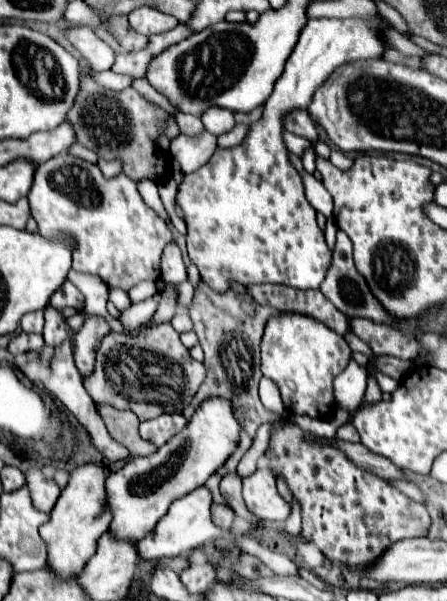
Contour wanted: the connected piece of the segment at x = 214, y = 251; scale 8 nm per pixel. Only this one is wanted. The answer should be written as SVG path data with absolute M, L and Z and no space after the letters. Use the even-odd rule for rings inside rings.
M351 17L351 19L309 19L307 25L305 25L305 29L303 29L301 35L299 35L299 41L297 41L297 45L295 45L291 57L287 59L287 65L285 65L283 75L277 79L273 93L271 93L269 99L265 101L263 117L261 117L257 123L251 125L251 131L249 131L247 139L245 139L241 145L231 147L231 149L221 149L221 147L219 147L219 149L213 153L213 157L209 159L209 163L205 163L201 169L197 169L197 171L191 173L191 175L185 175L185 179L183 179L183 183L179 185L179 191L177 191L177 201L179 201L179 205L181 205L183 213L185 213L185 221L187 221L187 249L189 249L191 261L199 267L199 273L201 273L203 281L205 281L211 289L215 289L215 291L227 291L231 279L235 279L235 281L239 281L239 283L245 283L245 285L251 285L251 283L255 283L255 281L261 281L261 283L289 285L289 287L303 289L303 291L305 291L305 289L319 289L319 285L323 283L325 273L327 273L329 265L331 265L331 253L329 253L329 249L327 249L327 245L325 245L325 235L323 235L323 231L317 227L317 221L315 221L317 213L315 213L315 209L309 205L309 201L305 199L303 179L301 179L301 175L293 169L293 165L289 163L289 157L287 157L289 151L287 151L287 147L285 147L285 143L283 143L283 139L281 139L281 133L283 133L283 123L281 123L281 119L283 119L285 113L289 113L289 111L293 111L293 109L307 109L307 105L311 103L313 91L315 91L319 85L323 85L323 81L325 81L337 67L341 67L341 65L345 65L345 63L351 63L351 61L357 61L357 59L381 59L383 53L385 53L385 41L383 41L383 37L381 37L383 29L385 29L383 17L377 17L377 19L361 19L361 17Z

